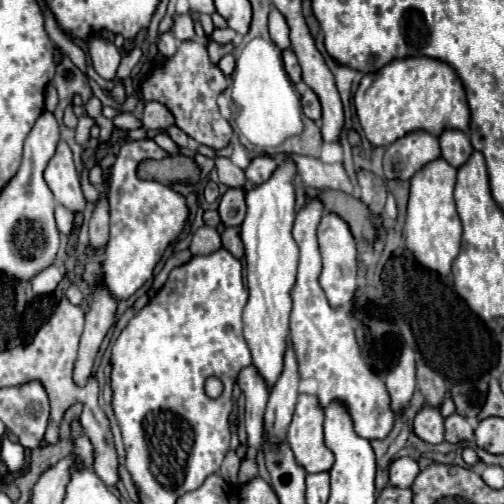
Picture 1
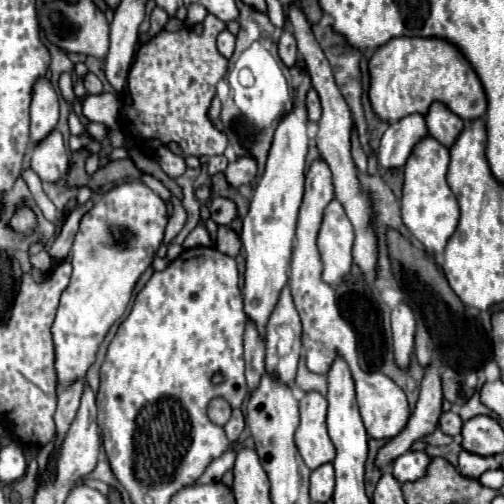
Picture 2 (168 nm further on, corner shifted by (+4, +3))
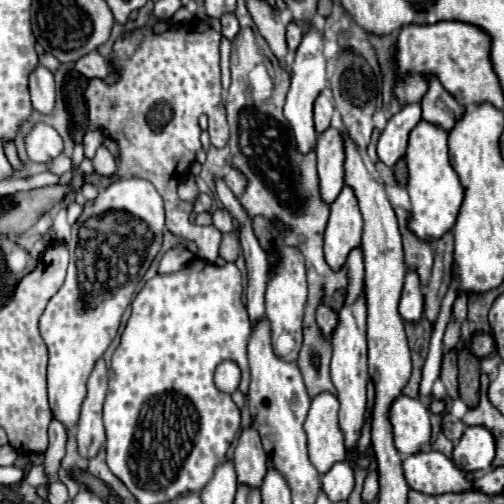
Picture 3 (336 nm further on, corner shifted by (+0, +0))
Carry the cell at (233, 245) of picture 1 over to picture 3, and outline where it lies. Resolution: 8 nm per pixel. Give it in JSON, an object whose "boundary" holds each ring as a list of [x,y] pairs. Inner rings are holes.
{"boundary":[[[230,231],[222,237],[222,243],[220,243],[220,257],[224,261],[236,261],[238,259],[238,251],[240,251],[240,245],[238,245],[238,237],[236,237],[236,231]]]}

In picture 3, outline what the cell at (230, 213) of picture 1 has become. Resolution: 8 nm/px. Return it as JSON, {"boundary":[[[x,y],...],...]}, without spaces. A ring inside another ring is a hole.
{"boundary":[[[216,209],[212,213],[212,219],[214,219],[214,227],[220,233],[230,233],[232,231],[232,215],[226,209]]]}

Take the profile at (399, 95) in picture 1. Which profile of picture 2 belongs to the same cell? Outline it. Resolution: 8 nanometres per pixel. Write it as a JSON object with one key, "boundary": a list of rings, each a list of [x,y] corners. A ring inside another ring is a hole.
{"boundary":[[[392,38],[384,46],[380,46],[374,56],[368,62],[368,74],[370,74],[370,90],[368,98],[372,104],[372,112],[378,116],[380,122],[398,122],[400,118],[406,118],[410,114],[422,114],[430,110],[434,102],[442,102],[448,110],[452,110],[462,120],[478,120],[486,114],[486,96],[482,90],[482,84],[468,64],[468,60],[446,40],[440,38]]]}

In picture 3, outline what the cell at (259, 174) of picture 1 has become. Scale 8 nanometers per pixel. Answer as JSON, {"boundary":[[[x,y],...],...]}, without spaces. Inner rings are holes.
{"boundary":[[[230,169],[230,171],[226,173],[224,181],[226,181],[226,185],[230,187],[230,191],[232,191],[236,197],[240,197],[240,195],[244,193],[244,187],[246,187],[246,177],[244,177],[240,171]]]}

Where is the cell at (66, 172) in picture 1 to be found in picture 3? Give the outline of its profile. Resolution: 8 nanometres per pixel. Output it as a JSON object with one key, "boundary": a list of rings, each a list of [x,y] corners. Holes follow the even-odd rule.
{"boundary":[[[38,121],[28,135],[24,137],[26,141],[26,151],[28,157],[32,161],[40,161],[40,163],[48,163],[52,157],[58,157],[62,153],[62,139],[56,133],[56,129],[52,129],[50,125]]]}

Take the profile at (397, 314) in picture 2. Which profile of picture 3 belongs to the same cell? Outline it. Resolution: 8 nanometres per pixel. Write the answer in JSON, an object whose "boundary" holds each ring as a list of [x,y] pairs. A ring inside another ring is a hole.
{"boundary":[[[408,269],[402,299],[400,299],[400,315],[406,321],[414,323],[422,317],[422,313],[424,313],[424,297],[420,291],[420,279],[414,269]]]}

